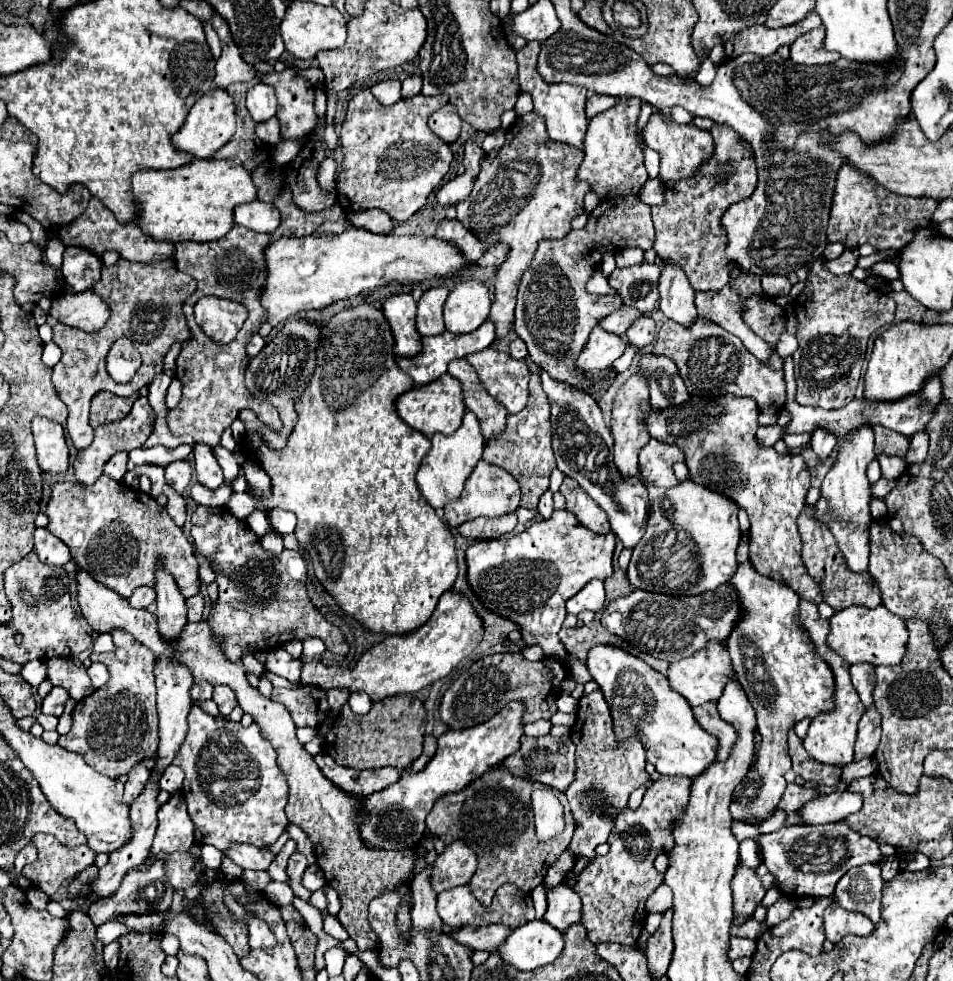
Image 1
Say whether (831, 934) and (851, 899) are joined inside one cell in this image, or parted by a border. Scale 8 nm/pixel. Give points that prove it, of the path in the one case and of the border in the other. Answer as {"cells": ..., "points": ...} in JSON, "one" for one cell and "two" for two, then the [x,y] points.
{"cells":"two","points":[[835,901],[844,910],[865,914],[868,918],[870,918],[870,920],[875,925]]}

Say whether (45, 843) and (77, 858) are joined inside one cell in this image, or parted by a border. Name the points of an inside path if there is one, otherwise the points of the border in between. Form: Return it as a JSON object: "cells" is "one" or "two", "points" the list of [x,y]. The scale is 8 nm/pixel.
{"cells":"one","points":[[49,849]]}

